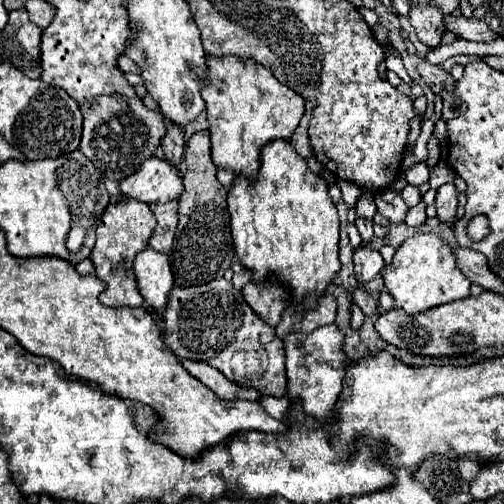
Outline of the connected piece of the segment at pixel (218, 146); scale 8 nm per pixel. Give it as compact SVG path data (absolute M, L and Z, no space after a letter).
M232 55L206 59L210 85L204 89L202 97L210 123L212 161L220 169L230 169L254 181L260 169L262 147L274 139L290 141L304 115L304 101L256 61L242 61Z

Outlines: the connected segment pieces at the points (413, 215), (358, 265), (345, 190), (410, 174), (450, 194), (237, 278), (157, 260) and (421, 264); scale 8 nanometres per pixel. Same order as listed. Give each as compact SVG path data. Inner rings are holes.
M420 201L416 207L410 207L410 211L406 215L406 225L420 227L424 223L426 223L426 203Z
M358 247L354 251L354 275L358 283L372 281L384 269L384 259L380 251L370 247Z
M338 180L338 186L342 191L342 199L349 209L353 208L358 201L361 192L358 187L353 183L346 185L343 180Z
M416 163L410 169L406 169L404 173L406 173L406 179L410 181L410 185L422 185L422 183L428 181L428 167L426 167L426 163Z
M446 183L438 189L436 195L436 209L438 209L438 217L442 223L454 225L454 215L456 215L456 205L458 205L458 191L454 187L454 183Z
M238 261L232 265L232 271L234 271L234 277L232 277L232 285L236 287L236 289L242 289L246 283L250 283L250 279L252 279L252 273L248 271L248 269L244 269Z
M146 247L134 261L134 271L138 279L138 289L144 301L154 307L156 311L166 309L168 293L174 285L170 261L164 253L158 253L150 247Z
M432 233L408 237L394 253L392 263L382 273L386 291L394 297L396 305L408 315L424 313L440 303L466 299L470 295L470 281L456 265L452 249Z

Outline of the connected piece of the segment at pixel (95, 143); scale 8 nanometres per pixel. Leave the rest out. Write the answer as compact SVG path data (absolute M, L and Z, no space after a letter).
M98 97L96 101L82 105L82 115L84 131L80 151L96 165L96 169L100 169L106 179L114 181L122 181L124 177L136 173L136 169L140 169L140 165L154 155L166 133L164 117L158 111L146 109L140 97Z

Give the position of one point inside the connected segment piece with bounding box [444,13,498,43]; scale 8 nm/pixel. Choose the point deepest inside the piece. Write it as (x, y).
(468, 28)

